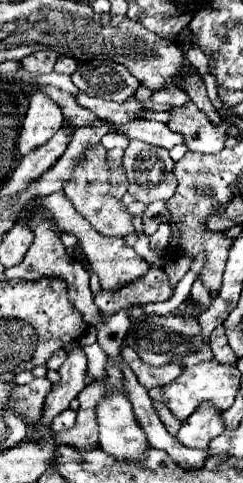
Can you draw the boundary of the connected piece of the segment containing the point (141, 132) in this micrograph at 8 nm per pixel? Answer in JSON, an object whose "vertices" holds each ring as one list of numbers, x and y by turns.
{"vertices":[[135,120,123,128,113,126,113,130,119,130,121,134,125,134,129,138,137,138,137,140,143,140,147,144,155,144,155,146,161,146,167,150,171,150,177,144,183,144,183,136,179,132,173,132,173,130,169,130,167,124,153,122,153,120,139,120,139,122]]}

